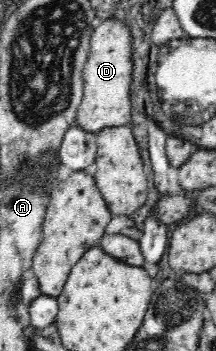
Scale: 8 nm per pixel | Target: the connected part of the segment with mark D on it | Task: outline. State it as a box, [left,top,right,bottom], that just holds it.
[76,19,132,134]

